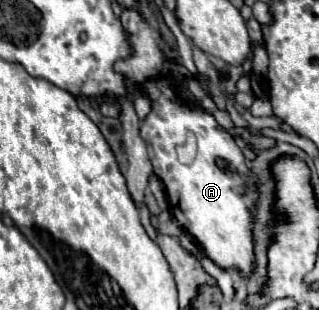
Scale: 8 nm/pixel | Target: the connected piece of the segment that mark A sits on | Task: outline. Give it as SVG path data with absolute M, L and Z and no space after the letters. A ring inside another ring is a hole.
M161 77L161 79L153 79L147 81L143 85L137 87L137 95L147 95L153 103L153 111L147 115L147 119L141 123L141 137L151 145L151 161L153 161L153 171L159 175L159 179L163 181L165 189L167 189L167 197L169 197L169 211L175 215L175 219L181 223L181 227L193 235L193 239L197 241L197 245L201 247L203 255L209 257L217 267L229 271L229 269L237 269L241 275L251 275L255 271L255 243L253 243L253 221L255 221L255 213L257 213L257 177L251 173L251 169L245 163L245 157L241 155L241 149L237 147L235 139L225 133L223 127L219 127L219 123L215 121L213 115L207 115L203 111L201 105L187 105L177 97L175 87L171 87L171 81ZM187 131L193 131L197 135L197 157L191 165L183 165L177 159L175 147L185 143ZM223 159L223 163L227 165L225 169L221 169L217 165L217 161Z

